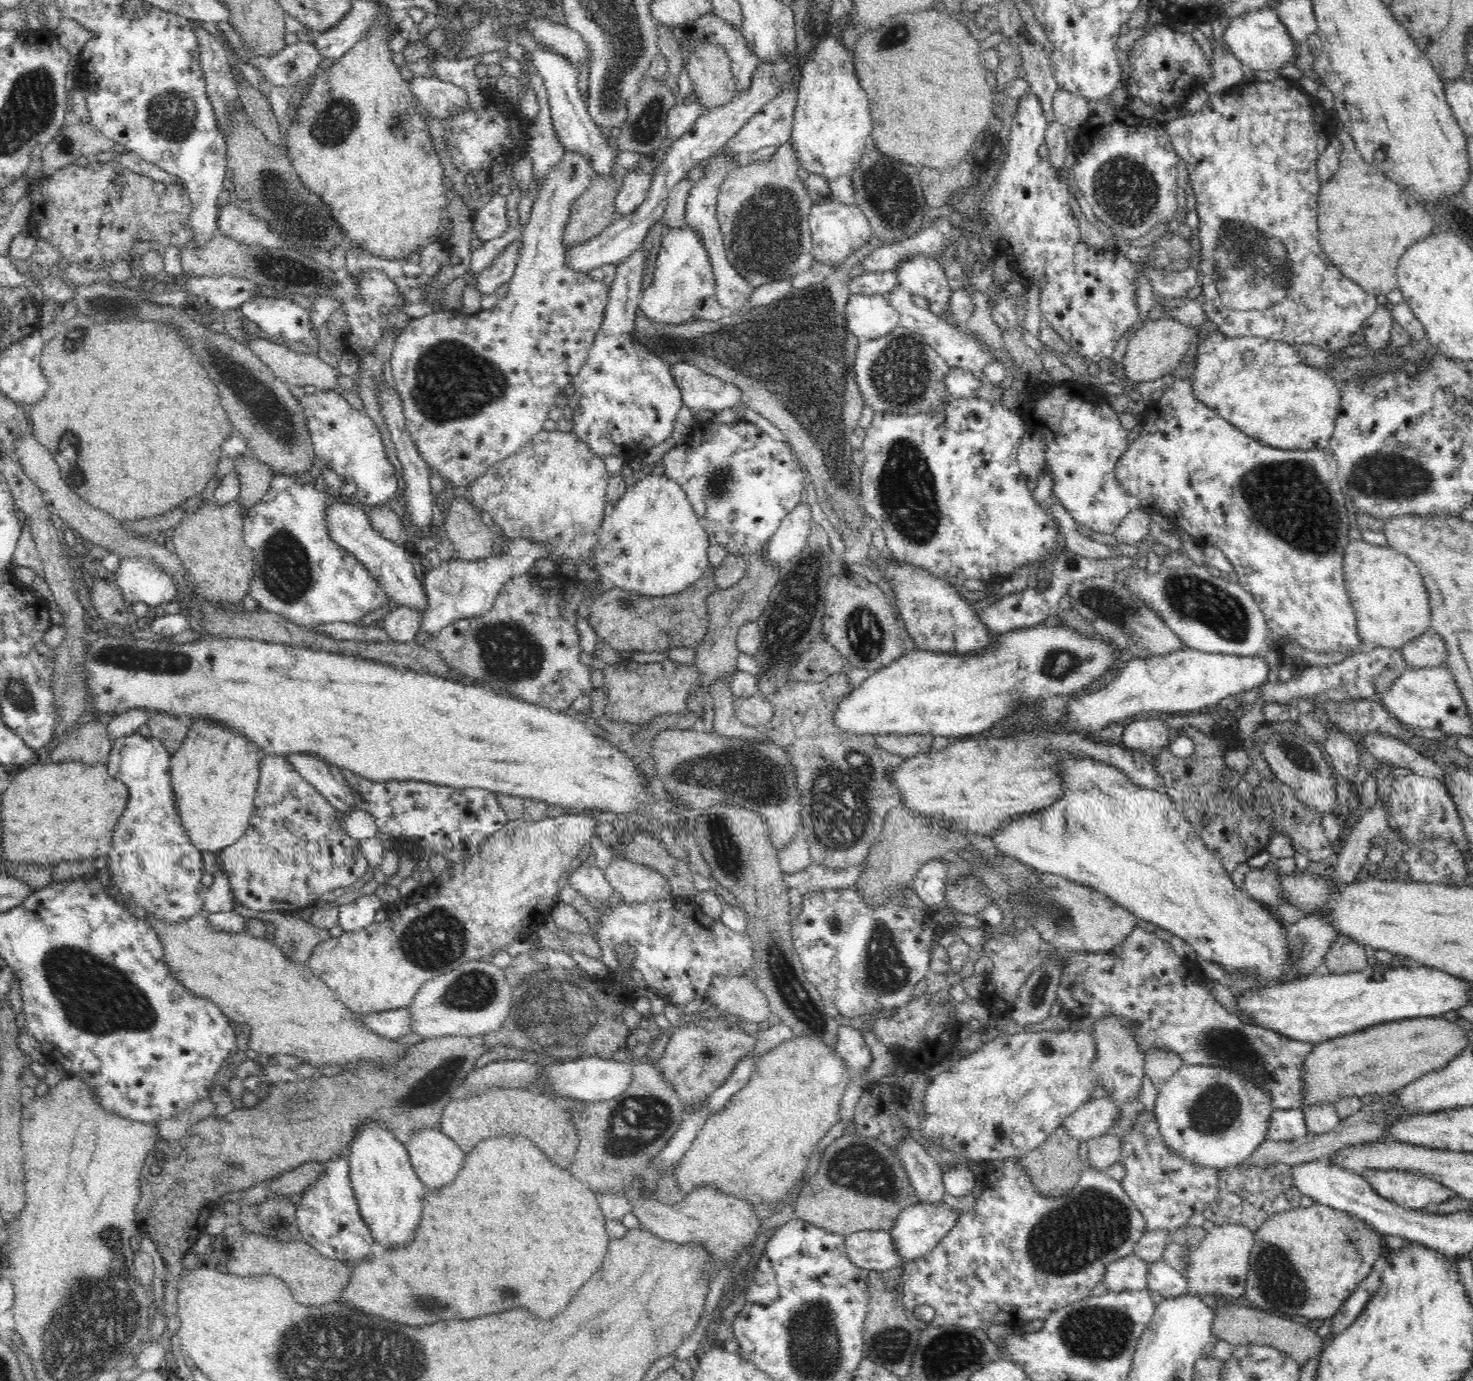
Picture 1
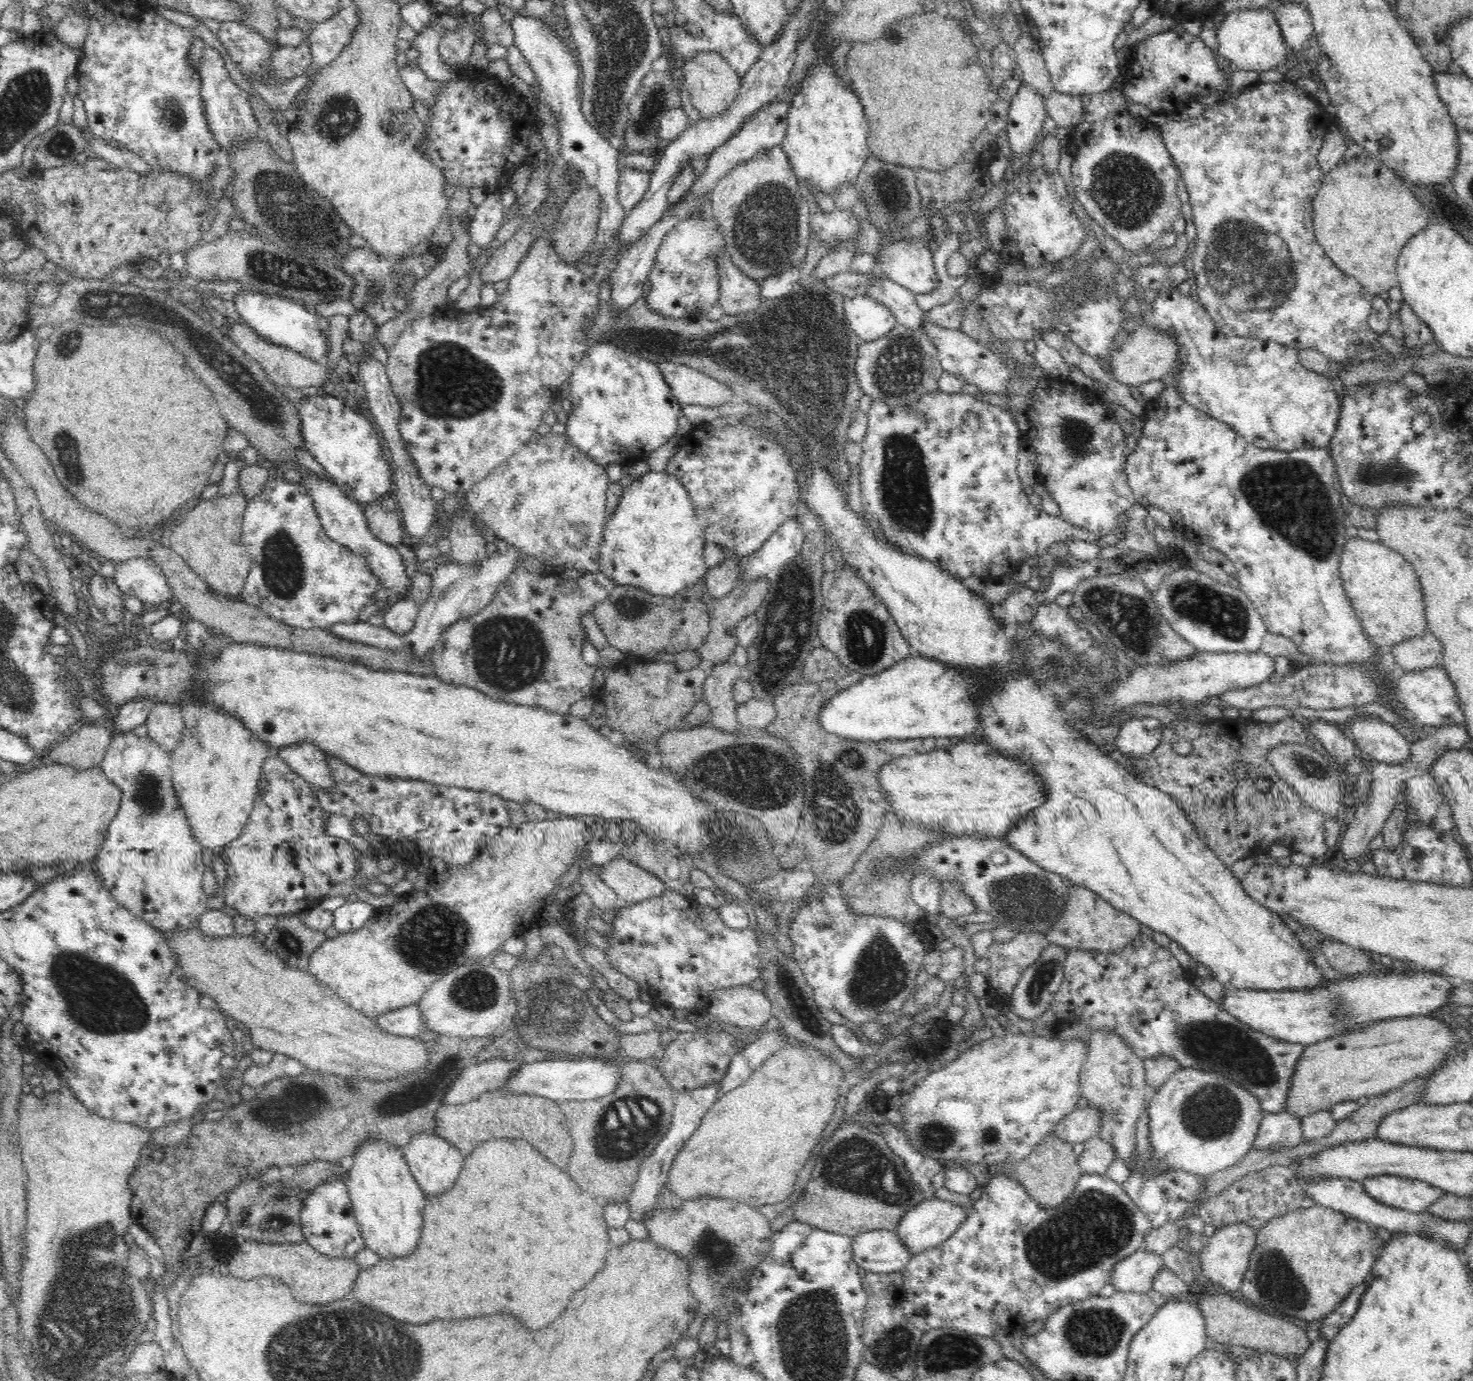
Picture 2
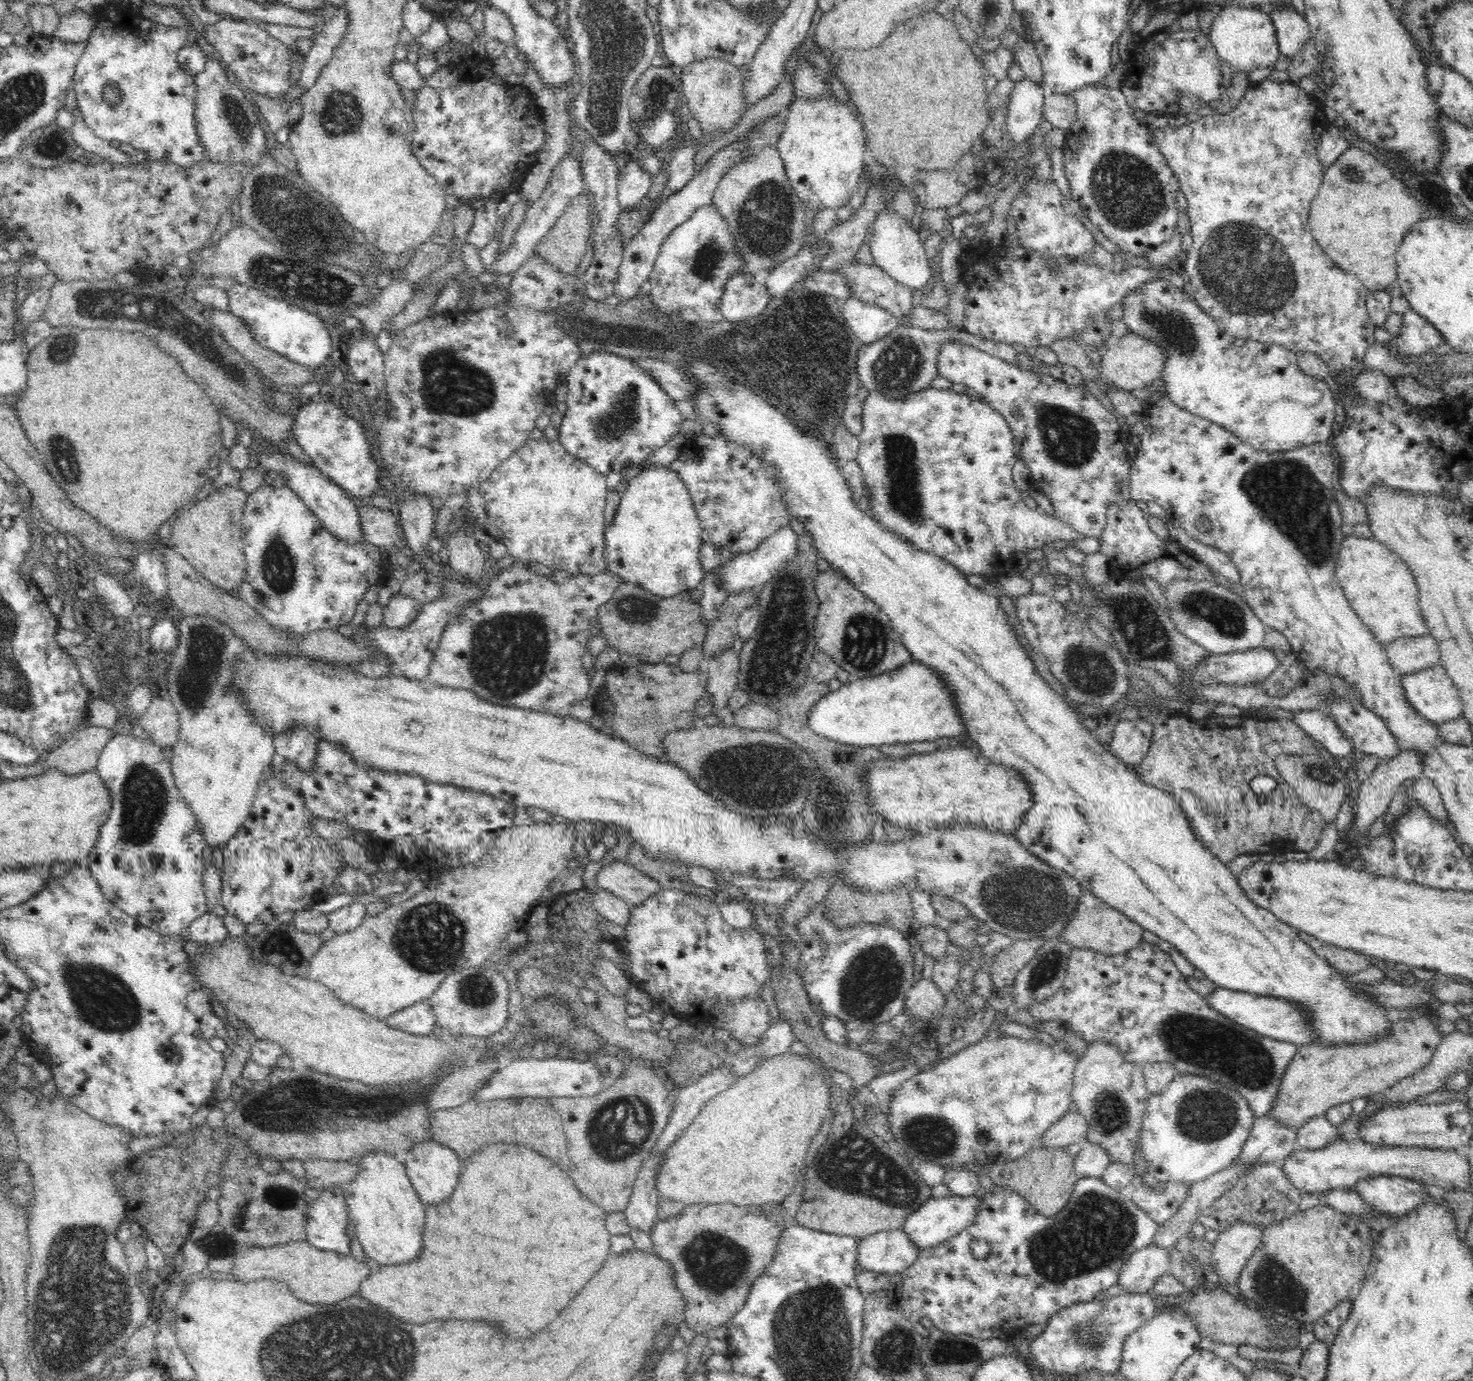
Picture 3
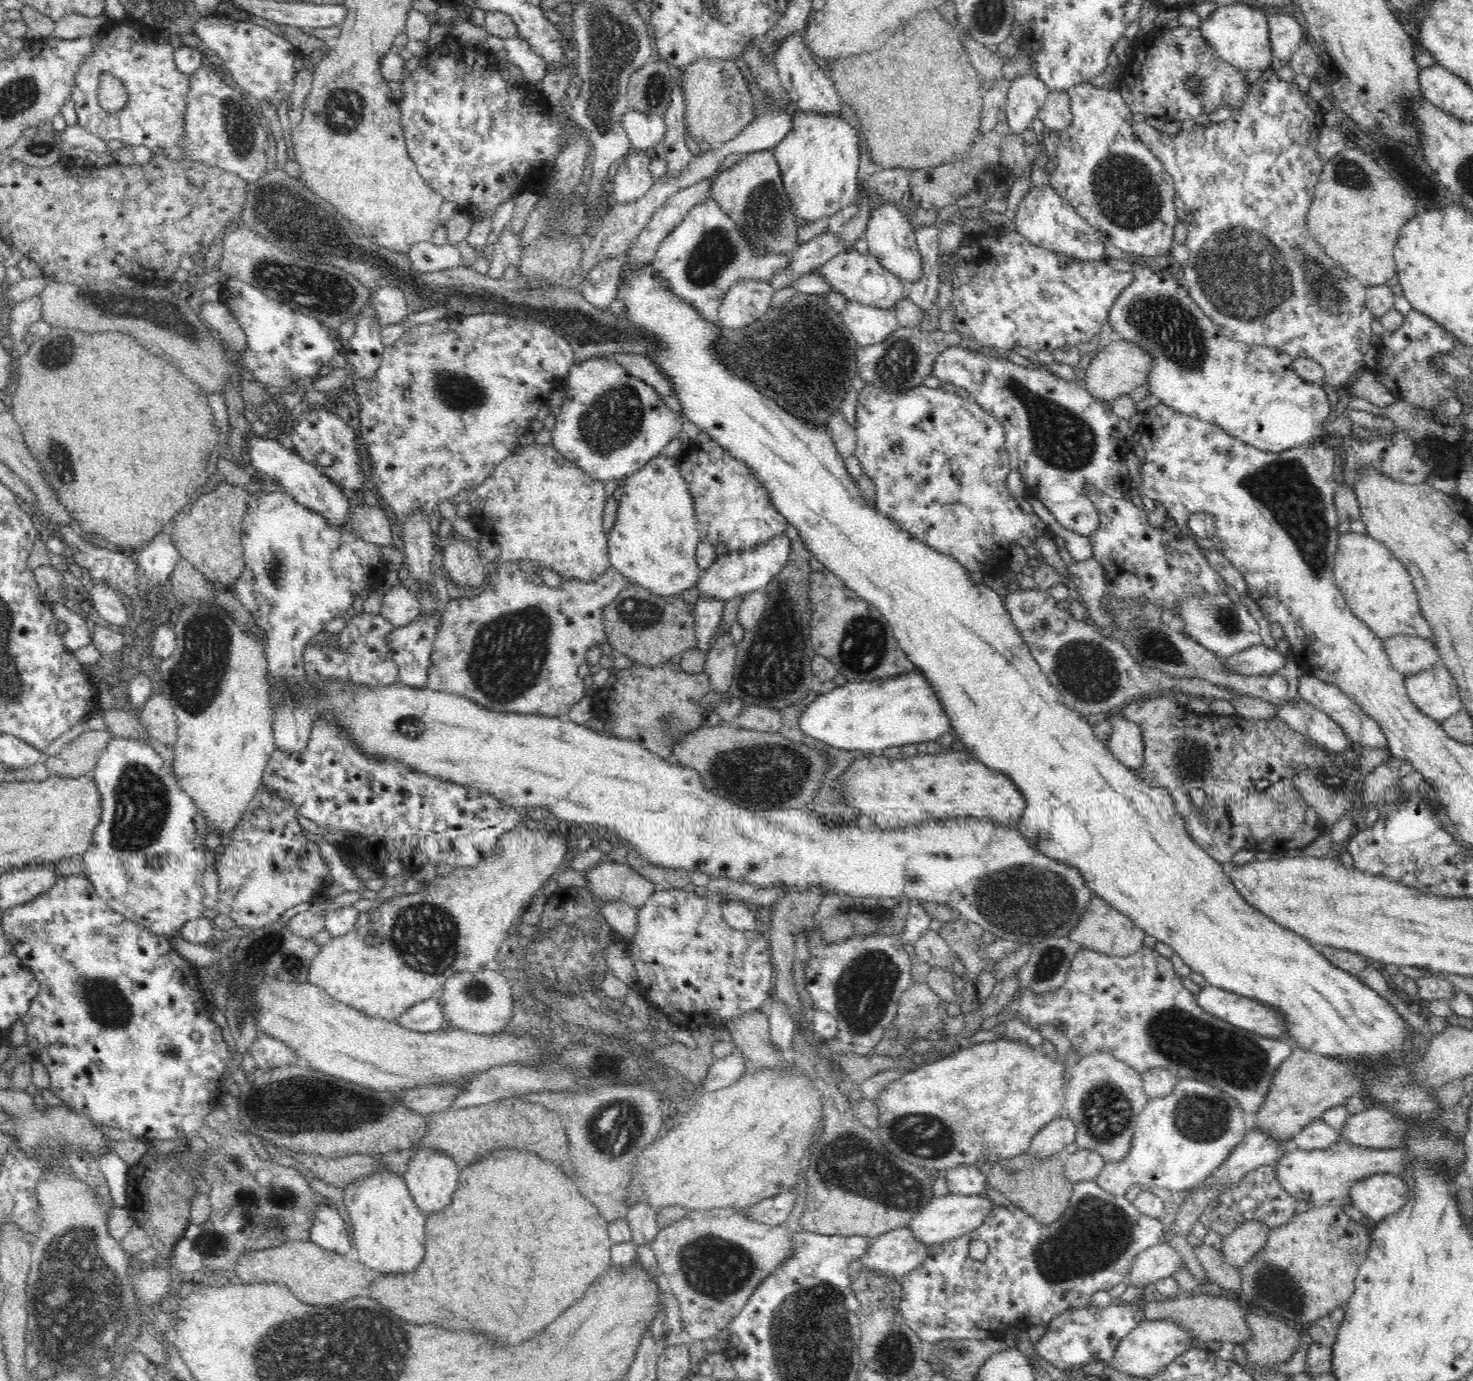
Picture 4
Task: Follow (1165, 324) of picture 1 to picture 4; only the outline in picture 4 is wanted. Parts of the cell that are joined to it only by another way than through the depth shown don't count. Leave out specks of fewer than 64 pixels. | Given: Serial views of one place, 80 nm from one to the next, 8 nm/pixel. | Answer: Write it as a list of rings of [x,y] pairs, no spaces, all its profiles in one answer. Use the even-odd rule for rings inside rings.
[[[1114,338],[1091,359],[1085,370],[1084,380],[1080,383],[1098,402],[1112,405],[1116,398],[1131,395],[1135,388],[1146,382],[1152,363],[1153,358],[1137,344]]]

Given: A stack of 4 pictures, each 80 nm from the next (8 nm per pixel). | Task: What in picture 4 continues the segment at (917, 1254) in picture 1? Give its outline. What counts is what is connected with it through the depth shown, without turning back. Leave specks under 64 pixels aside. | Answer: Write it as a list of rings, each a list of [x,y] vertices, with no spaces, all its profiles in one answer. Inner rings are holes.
[[[950,1193],[948,1196],[934,1197],[920,1212],[912,1216],[908,1227],[910,1227],[914,1236],[926,1246],[942,1244],[978,1228],[986,1220],[986,1216],[992,1212],[993,1206],[991,1200],[987,1197],[982,1198],[980,1194],[960,1195]]]

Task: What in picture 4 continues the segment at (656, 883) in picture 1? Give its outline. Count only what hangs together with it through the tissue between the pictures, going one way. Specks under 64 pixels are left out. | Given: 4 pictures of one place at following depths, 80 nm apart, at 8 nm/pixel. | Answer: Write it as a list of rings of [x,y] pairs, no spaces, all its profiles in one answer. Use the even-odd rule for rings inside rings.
[[[598,862],[586,871],[587,888],[600,900],[620,900],[640,909],[657,889],[627,862]]]

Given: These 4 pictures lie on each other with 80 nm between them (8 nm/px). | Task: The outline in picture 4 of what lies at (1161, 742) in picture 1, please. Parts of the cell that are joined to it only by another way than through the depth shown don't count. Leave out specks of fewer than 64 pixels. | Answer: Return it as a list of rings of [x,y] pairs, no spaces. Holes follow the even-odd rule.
[[[1114,714],[1108,716],[1108,721],[1112,728],[1106,747],[1122,764],[1133,771],[1139,771],[1144,760],[1142,729]]]

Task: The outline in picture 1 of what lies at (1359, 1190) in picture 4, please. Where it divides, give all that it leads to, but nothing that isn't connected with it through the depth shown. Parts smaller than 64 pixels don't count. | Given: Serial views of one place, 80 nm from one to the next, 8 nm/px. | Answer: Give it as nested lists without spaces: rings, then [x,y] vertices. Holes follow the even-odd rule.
[[[1374,1171],[1366,1176],[1372,1191],[1402,1207],[1424,1209],[1428,1204],[1446,1202],[1456,1193],[1435,1180],[1402,1171]]]

